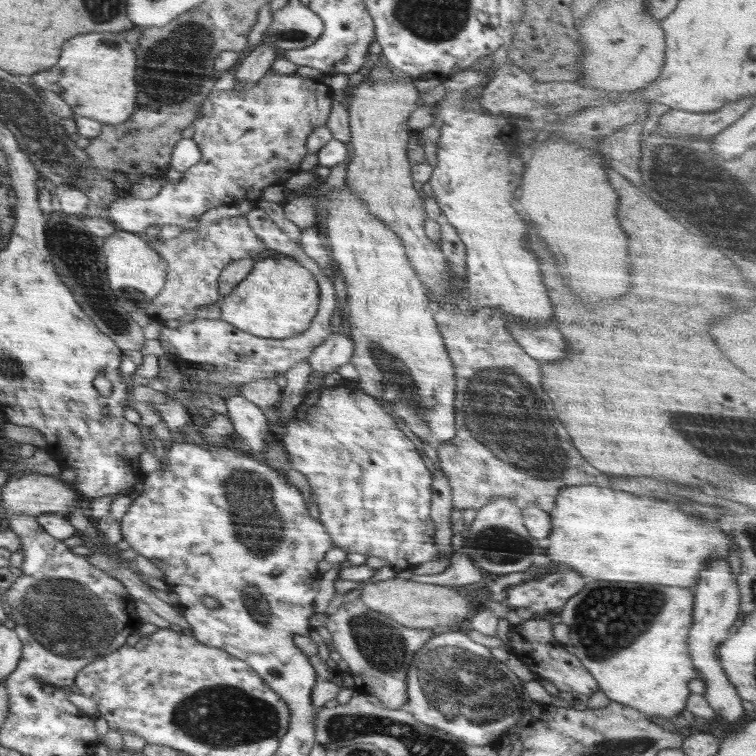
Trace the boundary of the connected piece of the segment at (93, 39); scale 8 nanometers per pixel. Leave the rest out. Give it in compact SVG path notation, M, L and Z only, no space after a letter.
M90 32L68 40L54 68L30 76L34 85L48 89L72 107L75 116L96 119L102 124L117 125L128 120L136 108L135 44L128 44L120 33Z

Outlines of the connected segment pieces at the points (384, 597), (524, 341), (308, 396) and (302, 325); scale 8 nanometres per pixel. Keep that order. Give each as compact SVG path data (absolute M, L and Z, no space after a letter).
M392 579L363 584L360 587L360 600L372 610L388 615L400 624L413 628L432 628L432 626L458 626L460 622L468 620L472 606L461 596L454 587L420 584L412 579Z
M503 314L504 323L511 332L511 336L520 344L520 347L532 356L534 360L542 360L542 362L556 362L556 360L564 360L568 356L568 346L566 340L562 338L562 334L558 330L550 328L520 328L516 326L511 317Z
M341 385L339 387L318 386L313 391L305 393L305 397L302 403L296 407L294 415L294 419L285 424L286 435L279 437L279 440L284 446L286 456L289 459L289 467L304 474L308 478L312 490L316 490L314 496L316 496L316 504L320 513L319 519L326 527L326 532L332 537L334 546L338 546L347 554L370 554L370 557L386 559L386 565L396 570L396 572L401 570L418 572L422 563L443 558L437 550L436 542L434 542L435 524L429 515L431 508L431 472L424 464L422 456L420 456L412 441L398 429L393 416L388 416L382 410L381 403L377 399L373 396L368 396L359 386L351 385L350 388L342 387Z
M288 255L256 260L251 272L225 298L215 304L228 324L266 339L297 336L310 326L319 308L318 282L294 257Z

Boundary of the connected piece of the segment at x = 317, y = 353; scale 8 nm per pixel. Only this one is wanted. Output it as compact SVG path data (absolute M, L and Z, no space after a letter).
M331 332L331 334L314 348L308 357L308 363L314 371L324 374L336 371L339 366L346 364L351 359L355 350L355 343L347 332Z

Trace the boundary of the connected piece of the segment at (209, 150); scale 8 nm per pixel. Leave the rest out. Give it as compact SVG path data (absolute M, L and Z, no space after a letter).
M268 71L252 87L220 91L214 89L204 100L203 110L197 112L192 122L192 140L200 149L201 159L185 170L179 182L162 184L156 196L148 200L132 197L129 193L118 196L116 201L100 207L94 218L105 218L116 228L131 233L144 233L153 224L187 225L194 216L201 216L210 208L222 205L236 205L240 200L256 202L268 186L284 185L300 171L300 163L308 156L306 142L309 134L318 126L324 125L332 110L334 91L320 80L305 78L298 74L275 74Z

